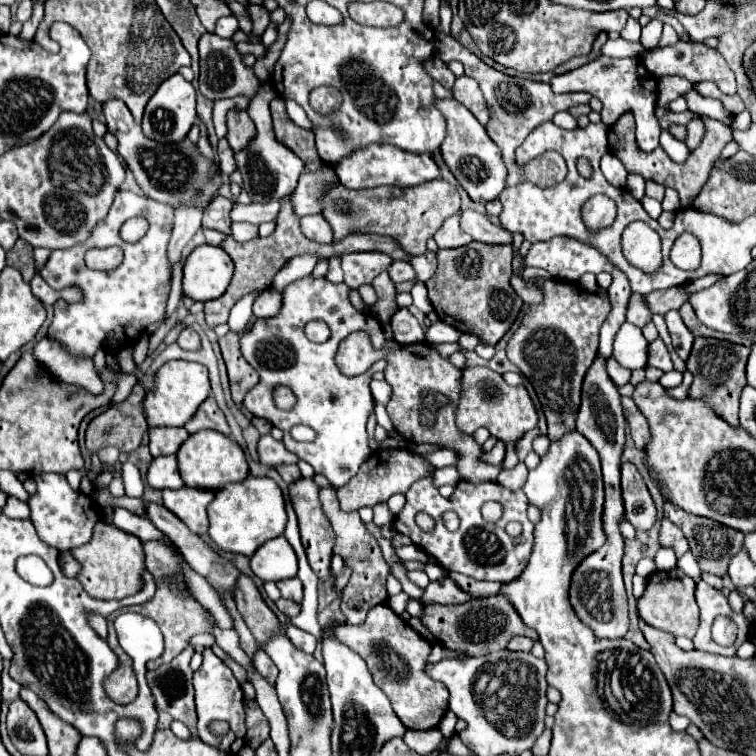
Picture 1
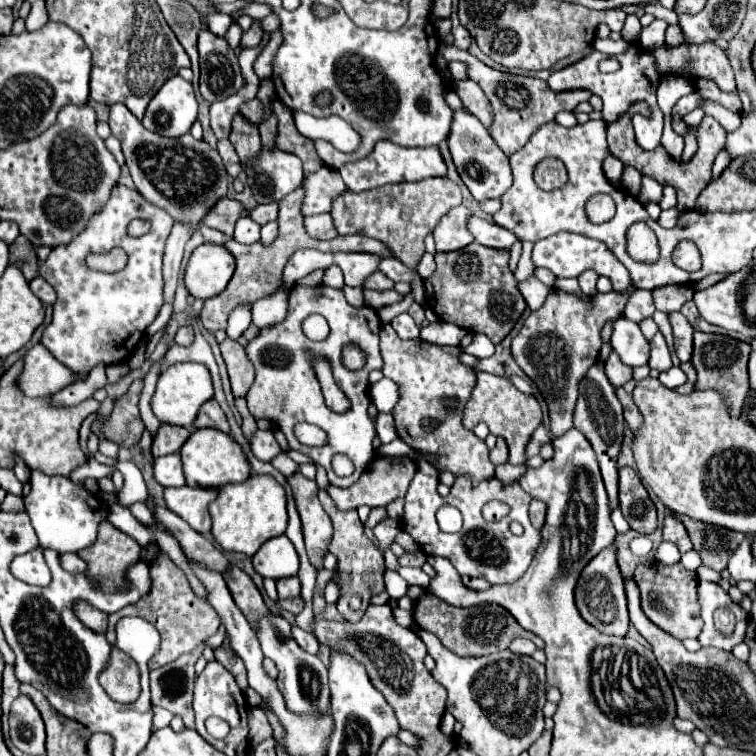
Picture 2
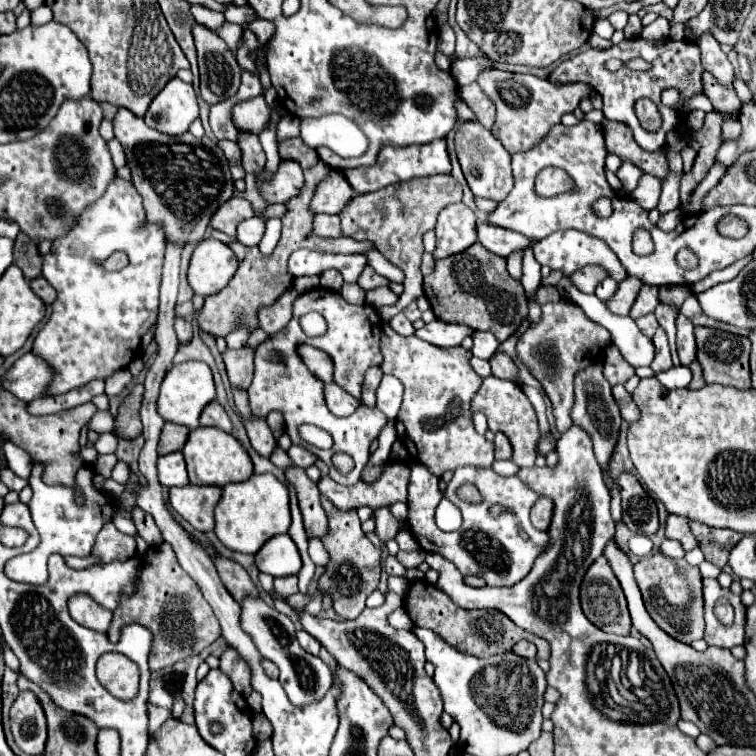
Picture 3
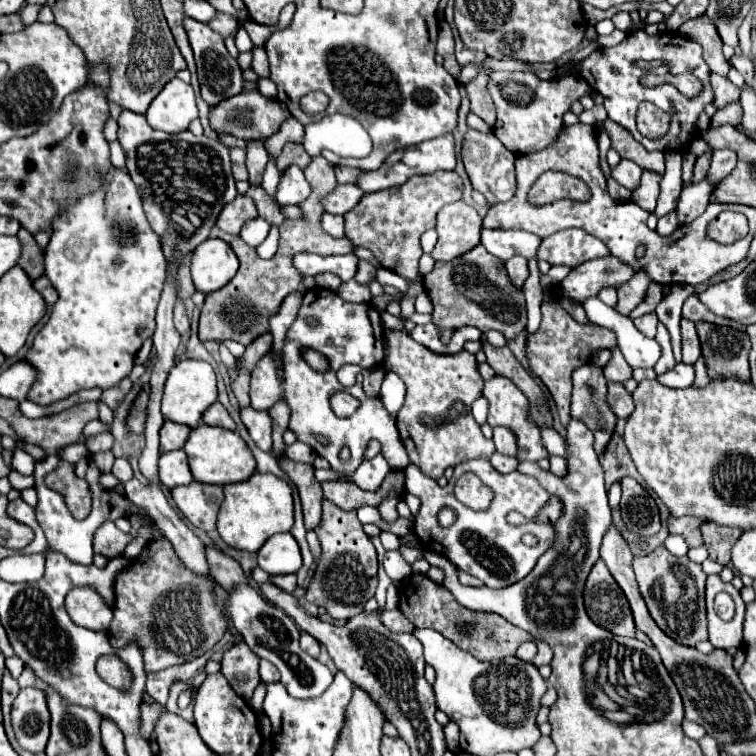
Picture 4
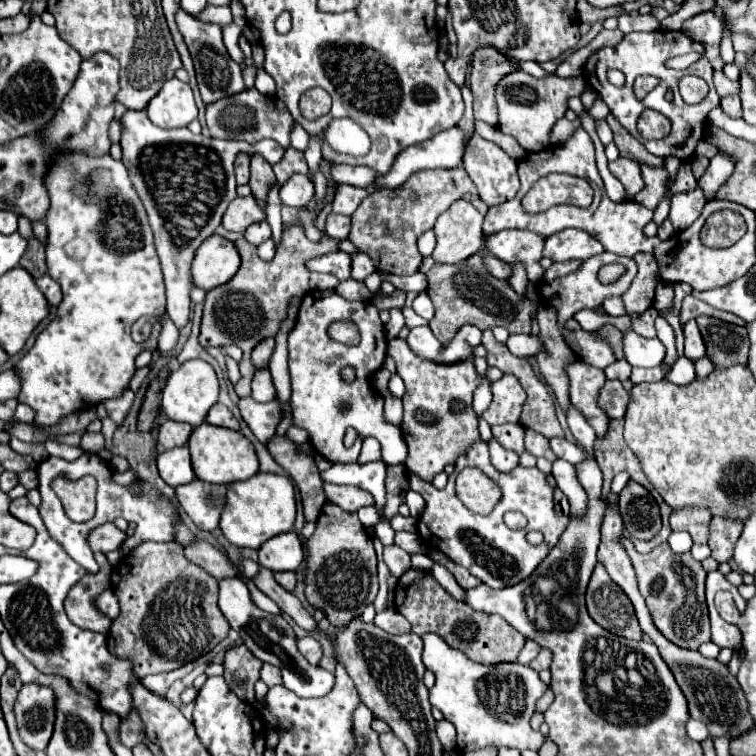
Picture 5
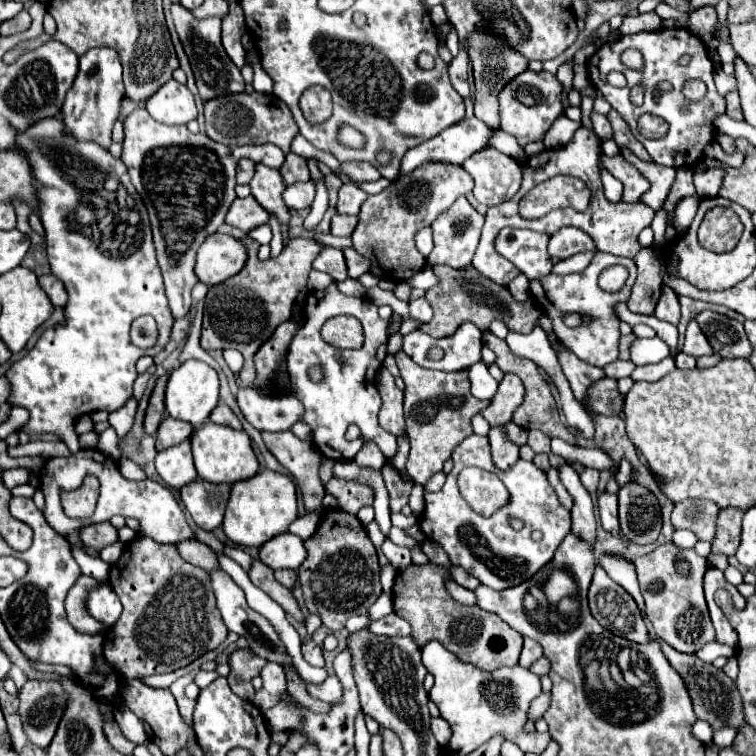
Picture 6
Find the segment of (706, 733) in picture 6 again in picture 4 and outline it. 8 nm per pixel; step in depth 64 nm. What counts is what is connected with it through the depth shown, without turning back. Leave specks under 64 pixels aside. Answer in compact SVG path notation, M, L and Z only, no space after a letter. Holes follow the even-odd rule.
M688 720L682 722L682 730L684 730L686 736L690 736L690 738L694 738L694 740L700 740L700 738L706 734L704 728L700 728L700 724L696 724L696 722L688 722Z

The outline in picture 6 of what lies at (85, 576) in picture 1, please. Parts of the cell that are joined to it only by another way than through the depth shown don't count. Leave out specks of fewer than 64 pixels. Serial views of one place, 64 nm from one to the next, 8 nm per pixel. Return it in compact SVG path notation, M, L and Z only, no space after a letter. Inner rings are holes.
M110 522L86 526L82 532L82 542L100 552L100 548L106 548L118 542L118 530Z

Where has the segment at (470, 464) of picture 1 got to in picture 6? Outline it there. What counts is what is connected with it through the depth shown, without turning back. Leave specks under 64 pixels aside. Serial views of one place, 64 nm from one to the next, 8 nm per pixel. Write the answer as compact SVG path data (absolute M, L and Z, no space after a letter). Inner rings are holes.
M402 350L396 352L396 364L400 376L406 384L404 388L404 416L406 416L406 436L410 440L410 456L406 470L416 484L426 484L442 466L452 458L454 448L468 436L472 436L472 418L486 408L486 402L476 400L470 394L468 370L442 372L418 366Z

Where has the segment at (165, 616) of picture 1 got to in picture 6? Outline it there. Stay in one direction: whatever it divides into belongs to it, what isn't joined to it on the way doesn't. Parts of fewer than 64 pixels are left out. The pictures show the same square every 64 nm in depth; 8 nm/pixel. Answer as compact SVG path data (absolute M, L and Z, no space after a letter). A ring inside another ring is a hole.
M148 538L128 542L120 560L110 566L108 584L118 594L124 610L120 620L104 634L104 658L120 672L124 680L142 680L152 674L174 672L192 664L208 650L214 650L228 636L228 628L220 616L220 610L216 608L210 574L194 564L188 564L180 556L176 544L158 544Z

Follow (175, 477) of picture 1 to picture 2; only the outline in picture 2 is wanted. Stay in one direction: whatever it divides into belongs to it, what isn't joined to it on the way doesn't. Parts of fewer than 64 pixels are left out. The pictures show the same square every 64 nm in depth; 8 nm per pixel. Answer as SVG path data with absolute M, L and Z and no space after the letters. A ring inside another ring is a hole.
M168 454L168 456L160 456L154 460L154 480L158 484L162 484L164 488L168 486L184 486L184 474L182 474L182 462L180 462L180 454Z

